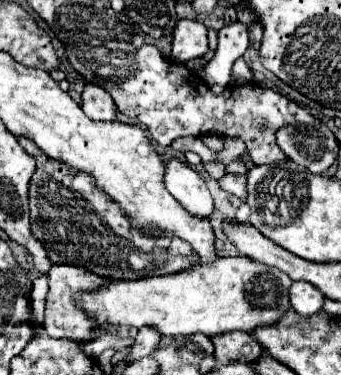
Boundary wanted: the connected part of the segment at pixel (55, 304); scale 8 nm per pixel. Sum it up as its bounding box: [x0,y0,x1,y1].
[43,265,107,343]

